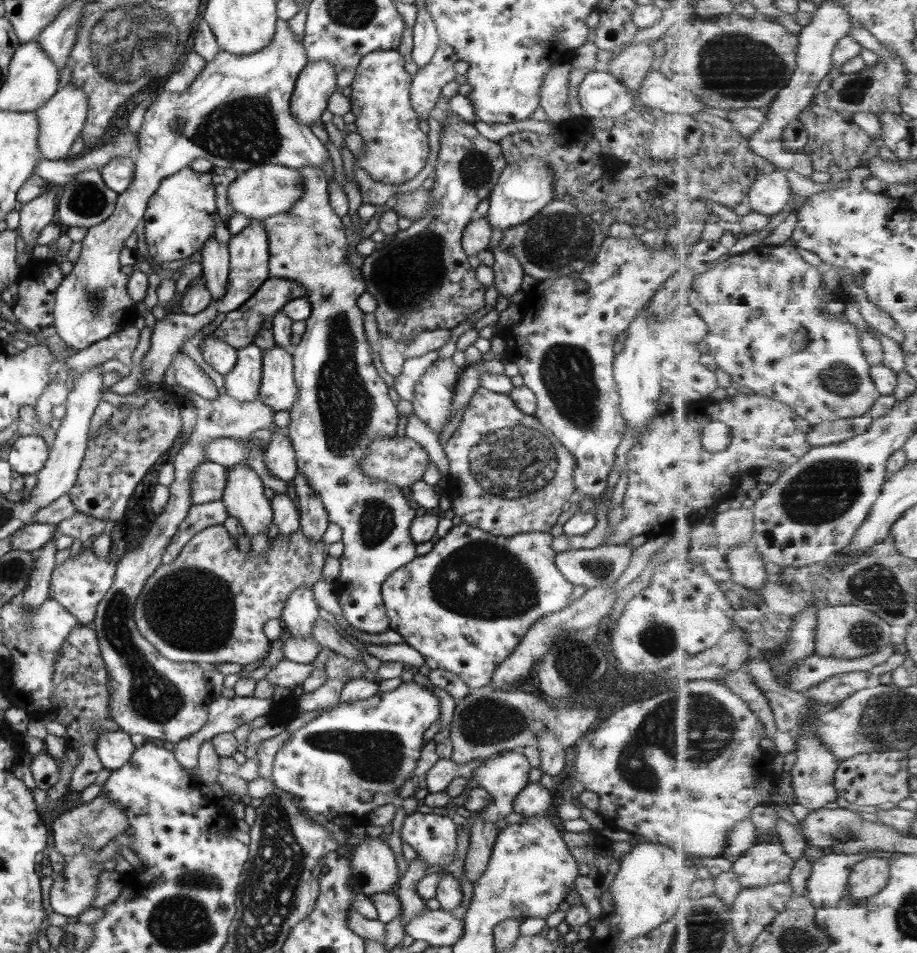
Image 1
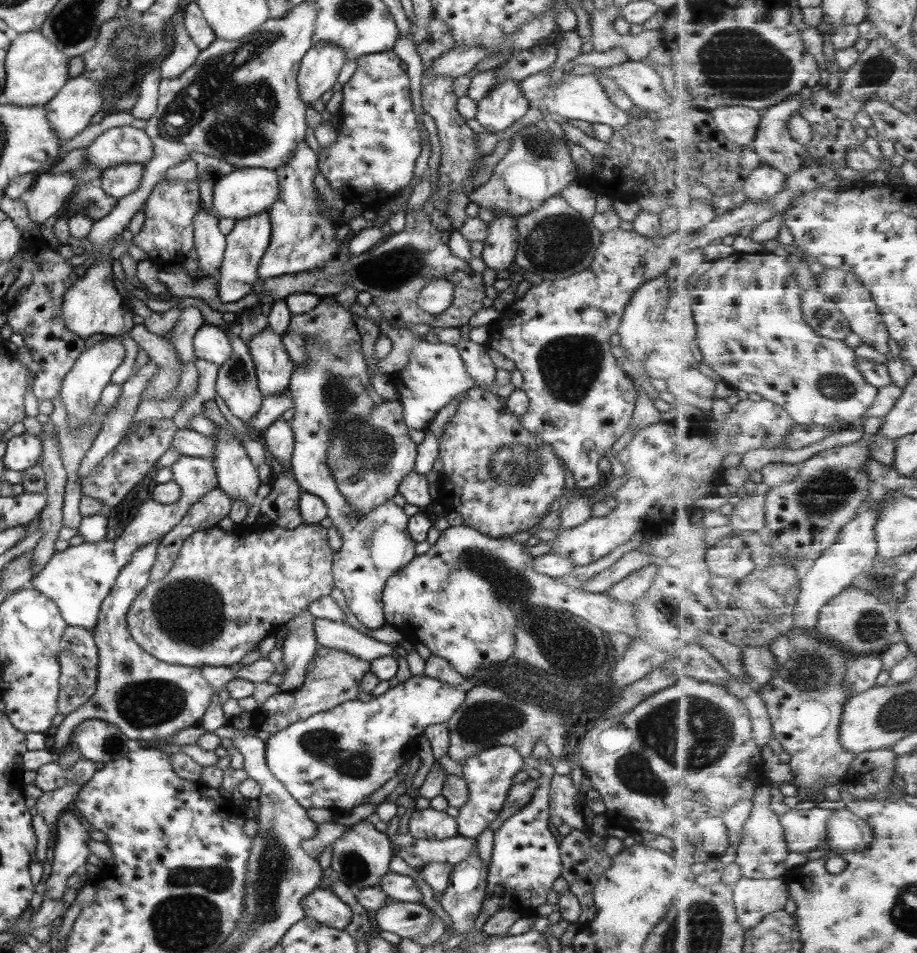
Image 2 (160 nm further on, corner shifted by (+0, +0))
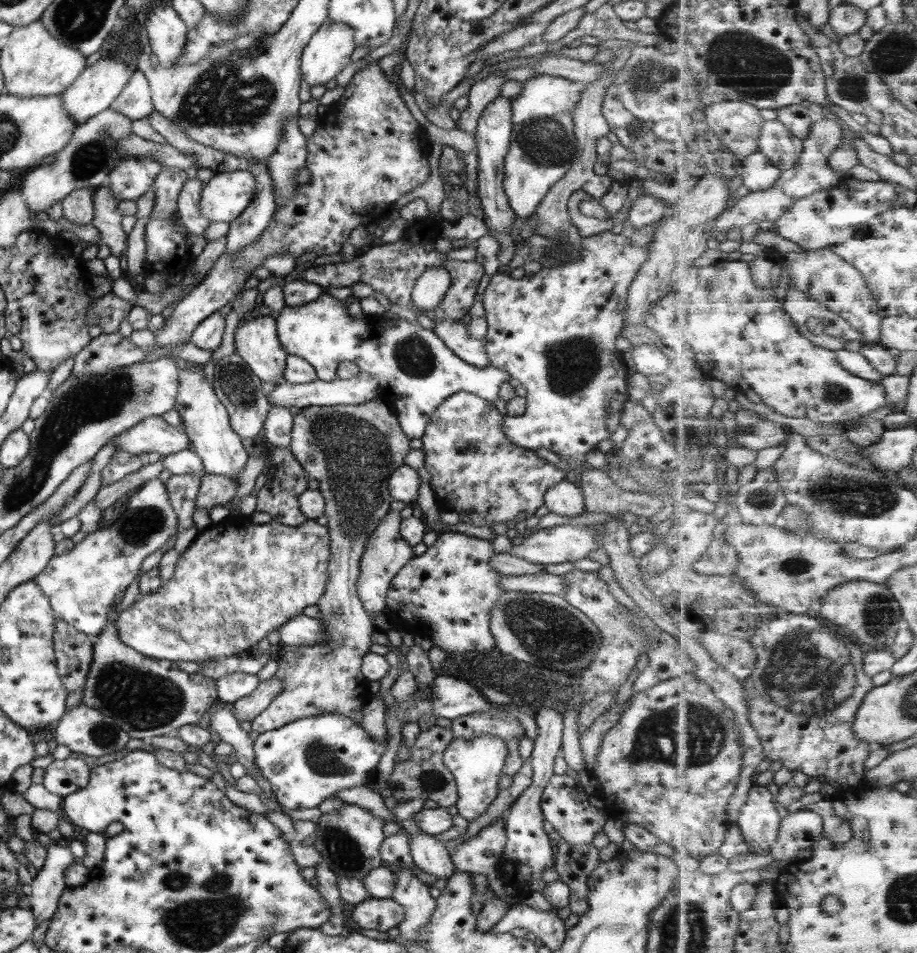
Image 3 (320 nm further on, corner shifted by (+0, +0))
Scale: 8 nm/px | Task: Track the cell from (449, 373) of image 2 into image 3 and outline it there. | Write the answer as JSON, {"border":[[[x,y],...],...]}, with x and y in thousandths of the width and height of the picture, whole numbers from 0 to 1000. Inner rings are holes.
{"border":[[[354,306],[344,315],[328,321],[311,320],[298,335],[308,366],[313,373],[325,374],[338,382],[342,386],[346,398],[352,401],[361,401],[365,398],[365,387],[370,384],[370,380],[385,380],[391,389],[403,392],[411,404],[414,418],[422,422],[422,427],[429,430],[436,452],[445,462],[458,460],[470,431],[474,430],[492,413],[507,410],[538,423],[543,419],[544,406],[555,397],[550,388],[539,384],[519,385],[505,380],[483,361],[482,357],[477,355],[471,346],[460,344],[456,339],[448,340],[442,335],[433,335],[430,338],[421,337],[409,331],[386,335],[378,328],[374,317]]]}

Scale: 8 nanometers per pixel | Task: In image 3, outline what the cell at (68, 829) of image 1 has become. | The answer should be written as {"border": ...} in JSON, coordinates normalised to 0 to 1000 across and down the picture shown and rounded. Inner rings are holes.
{"border":[[[72,884],[56,885],[50,889],[50,899],[45,913],[35,915],[36,921],[31,928],[34,932],[31,943],[37,974],[58,961],[64,939],[73,931],[69,927],[69,915],[79,902]]]}

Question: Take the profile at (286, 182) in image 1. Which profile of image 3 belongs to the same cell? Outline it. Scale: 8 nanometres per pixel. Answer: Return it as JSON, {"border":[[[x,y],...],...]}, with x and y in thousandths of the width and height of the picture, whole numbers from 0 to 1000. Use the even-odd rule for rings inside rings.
{"border":[[[269,178],[234,183],[217,204],[215,218],[227,233],[250,233],[258,229],[278,204],[278,188]]]}

